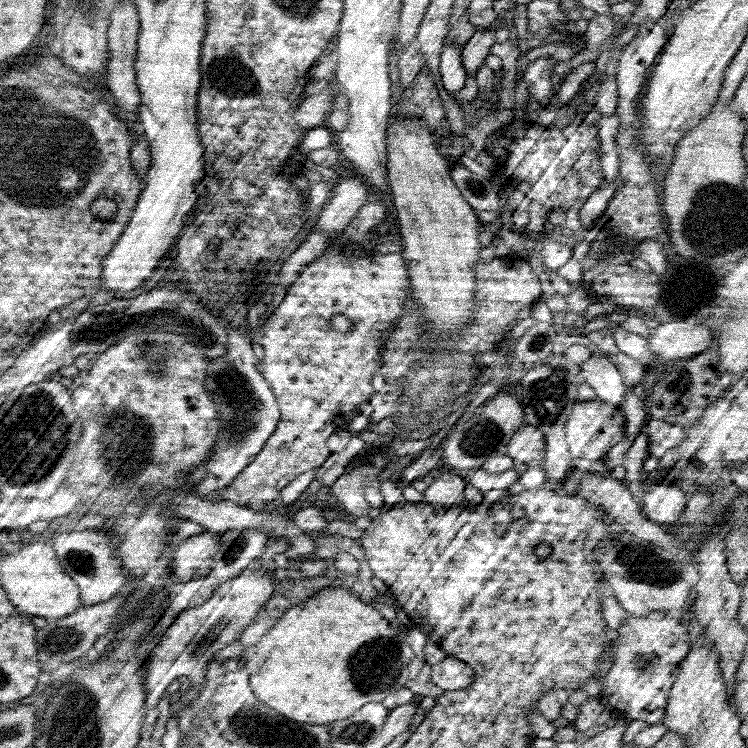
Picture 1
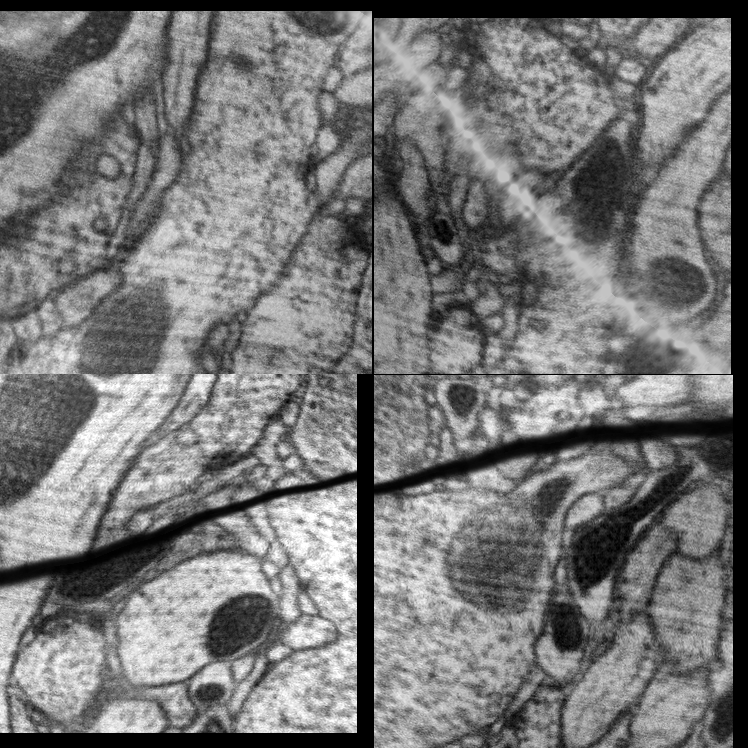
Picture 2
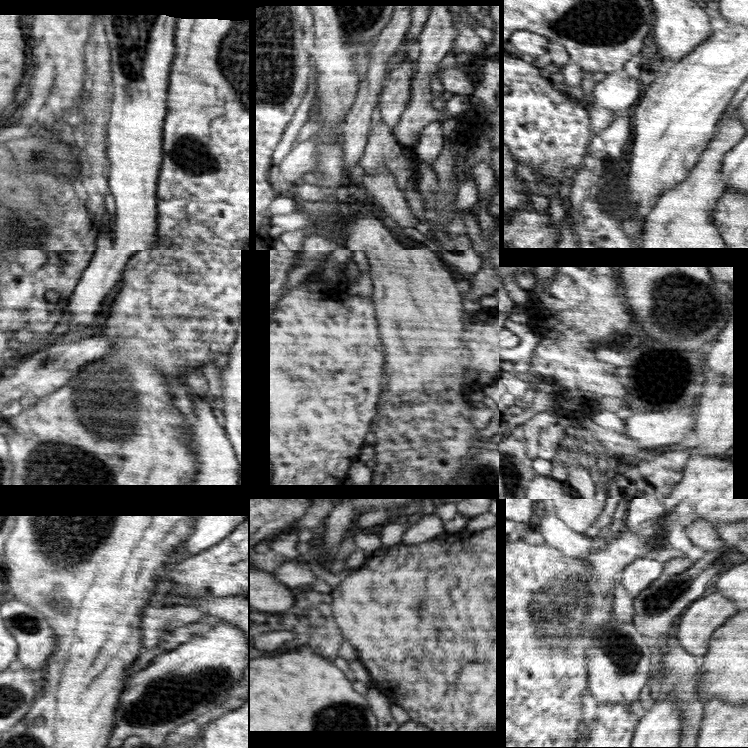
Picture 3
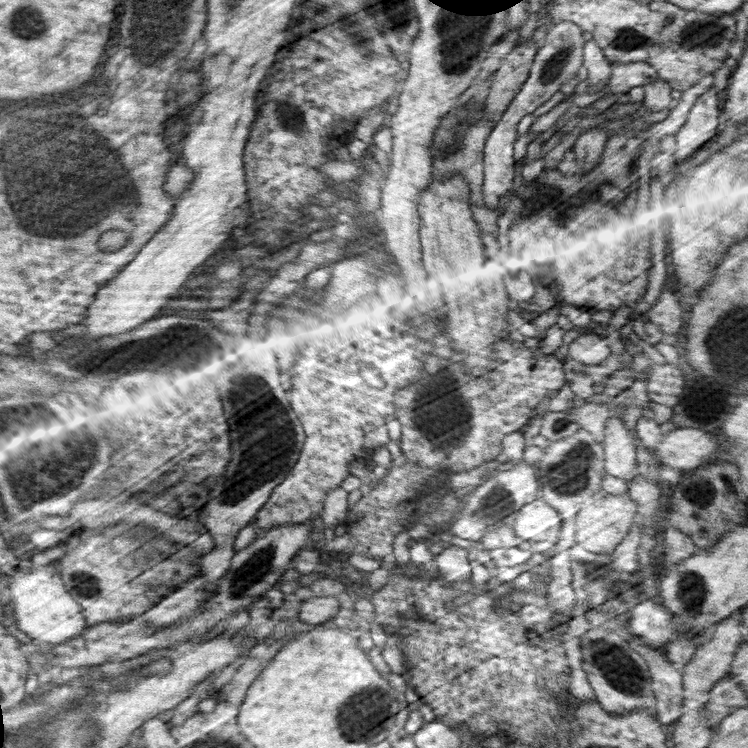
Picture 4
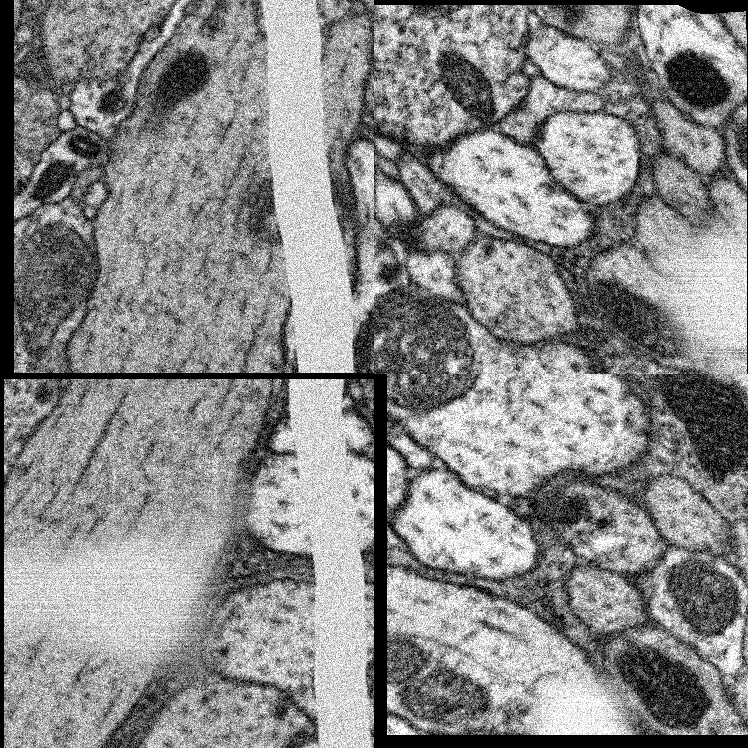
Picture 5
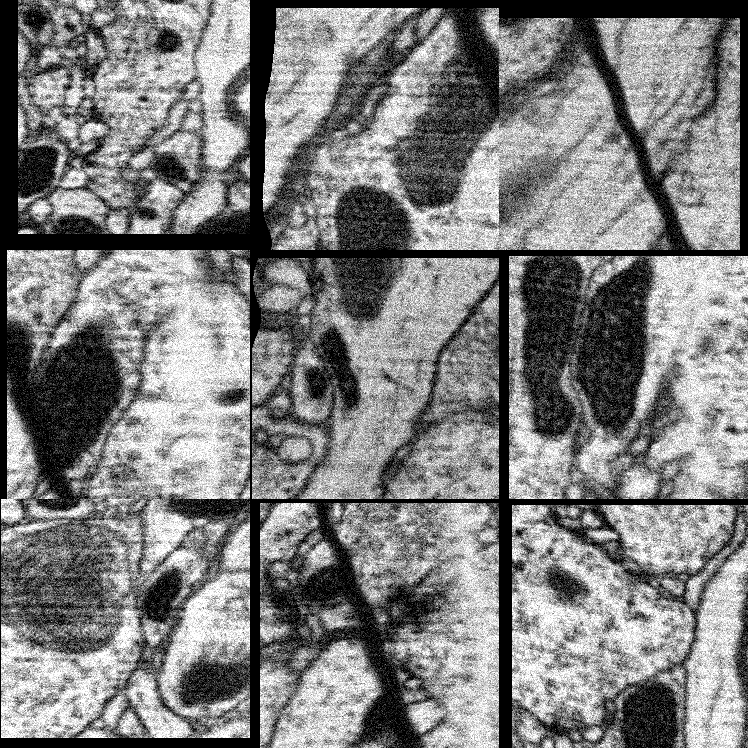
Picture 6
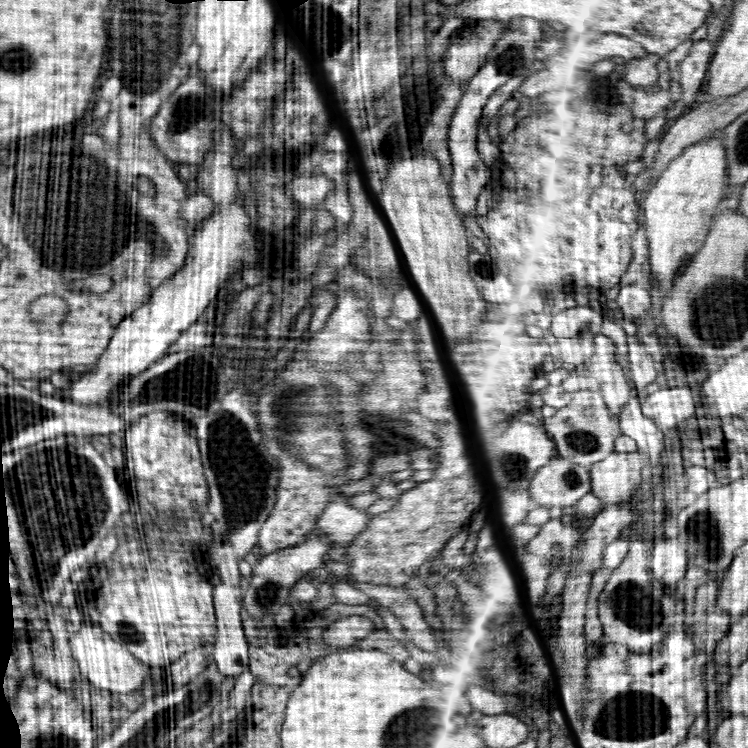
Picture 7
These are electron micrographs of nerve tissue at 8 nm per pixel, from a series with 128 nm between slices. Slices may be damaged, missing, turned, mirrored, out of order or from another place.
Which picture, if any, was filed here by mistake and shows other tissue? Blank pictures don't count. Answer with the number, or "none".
5

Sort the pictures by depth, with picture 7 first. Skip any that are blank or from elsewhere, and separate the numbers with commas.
7, 4, 1, 3, 2, 6

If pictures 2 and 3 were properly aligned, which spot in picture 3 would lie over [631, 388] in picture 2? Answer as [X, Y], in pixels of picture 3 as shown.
[650, 420]

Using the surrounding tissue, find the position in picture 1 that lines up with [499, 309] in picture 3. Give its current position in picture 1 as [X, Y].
[552, 222]

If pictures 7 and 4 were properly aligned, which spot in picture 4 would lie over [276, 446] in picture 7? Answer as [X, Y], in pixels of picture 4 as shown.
[299, 409]

